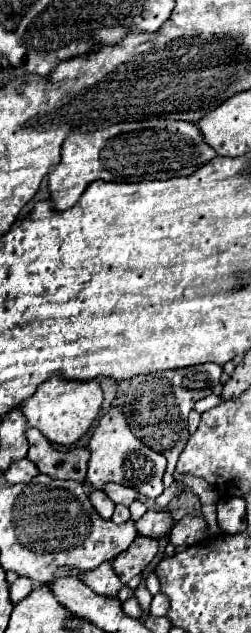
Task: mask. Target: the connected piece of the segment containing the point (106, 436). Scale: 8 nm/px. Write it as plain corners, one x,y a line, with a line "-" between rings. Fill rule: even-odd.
111,407
109,413
99,419
99,425
95,427
87,449
91,451
87,483
91,483
93,487
101,487
113,481
137,489
147,499
155,499
163,493
165,487
161,477
165,473
165,457
161,453
155,453
139,437
135,437
135,433
127,425
127,417
121,407

